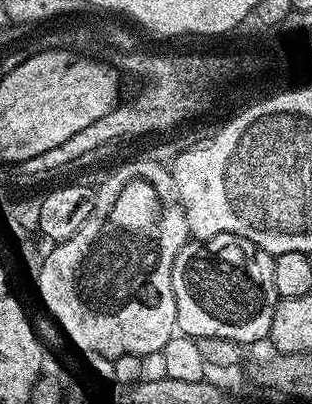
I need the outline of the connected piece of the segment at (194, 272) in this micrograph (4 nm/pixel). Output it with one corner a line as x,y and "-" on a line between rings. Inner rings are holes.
241,239
238,242
238,247
236,247
236,242
233,241
225,241
229,243
225,243
222,247
213,247
217,245
210,245
205,241
195,241
195,249
193,249
193,255
187,259
187,265
185,265
185,269
173,269
173,271
183,271
183,279
185,279
185,283
187,283
187,287
189,287
189,293
191,293
191,297
193,297
193,301
207,313
207,317
213,317
213,319
217,319
217,321
221,321
221,323
225,323
225,325
231,325
231,327
241,327
241,325
253,325
251,321
255,321
257,317
275,317
275,305
277,304
277,300
279,298
276,285
275,285
275,269
273,268
274,260
269,256
266,251
262,251
260,247
257,246
256,243
251,242
249,239

